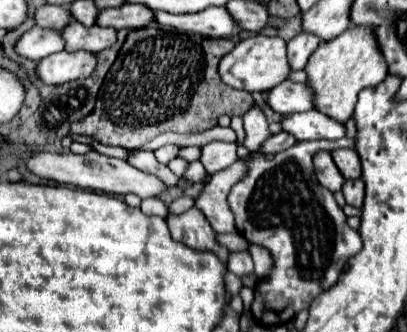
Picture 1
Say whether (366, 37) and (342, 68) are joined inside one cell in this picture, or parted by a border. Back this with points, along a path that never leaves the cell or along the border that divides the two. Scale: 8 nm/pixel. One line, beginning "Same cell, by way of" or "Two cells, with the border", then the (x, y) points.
Same cell, by way of (355, 54)

